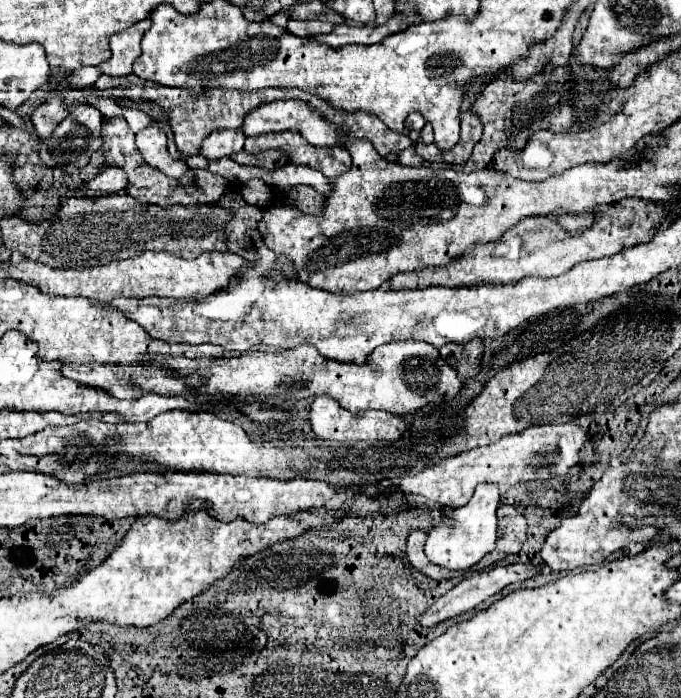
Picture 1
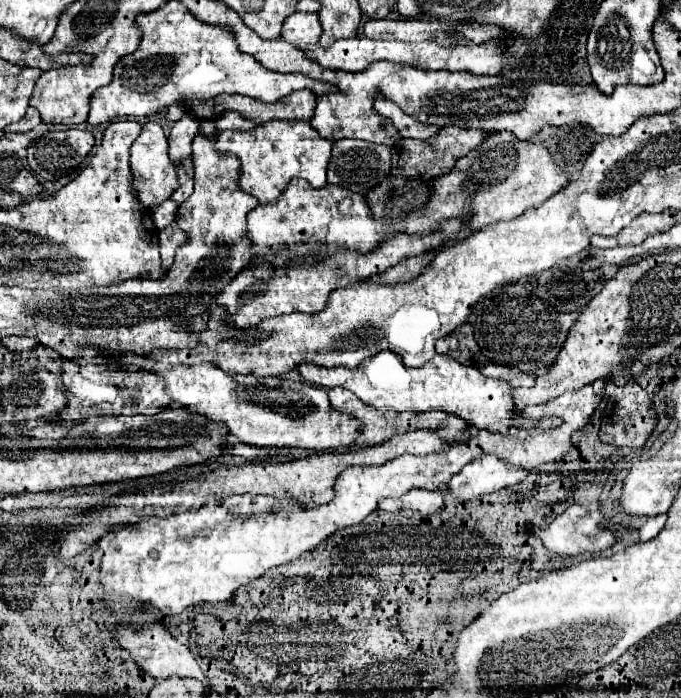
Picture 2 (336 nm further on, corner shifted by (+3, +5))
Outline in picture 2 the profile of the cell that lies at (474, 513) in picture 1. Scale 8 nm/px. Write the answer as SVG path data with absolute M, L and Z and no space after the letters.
M485 454L469 462L457 476L453 476L449 490L457 500L467 502L519 484L527 474L529 472L523 468L507 468L507 464L497 456Z

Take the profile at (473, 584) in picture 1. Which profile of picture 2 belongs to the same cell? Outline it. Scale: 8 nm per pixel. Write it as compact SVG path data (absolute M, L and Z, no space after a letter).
M569 506L543 532L543 546L559 556L579 556L583 552L601 552L613 544L613 532L599 528L583 506Z

